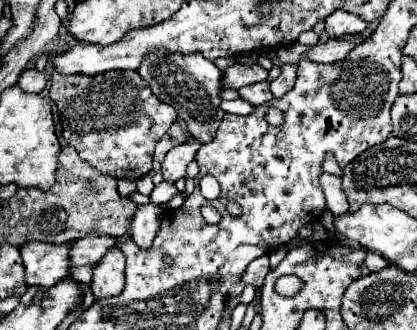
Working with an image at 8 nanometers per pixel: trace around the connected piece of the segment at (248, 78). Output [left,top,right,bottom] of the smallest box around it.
[221,62,267,88]

